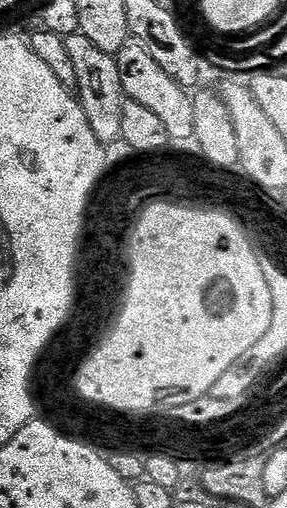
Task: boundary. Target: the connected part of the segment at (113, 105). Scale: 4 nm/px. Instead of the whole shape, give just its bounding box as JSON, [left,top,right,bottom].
[64,31,126,146]

